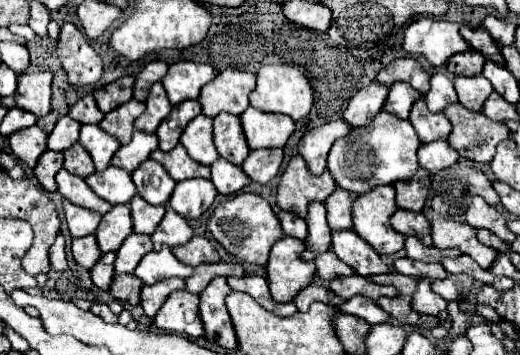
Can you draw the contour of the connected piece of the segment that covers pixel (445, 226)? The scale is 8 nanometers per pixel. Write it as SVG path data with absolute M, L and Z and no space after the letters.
M435 219L431 221L431 235L433 235L433 245L439 249L449 249L455 247L461 253L473 257L479 267L489 269L491 263L495 261L497 251L479 243L475 237L475 229L467 223L451 221L451 219Z

